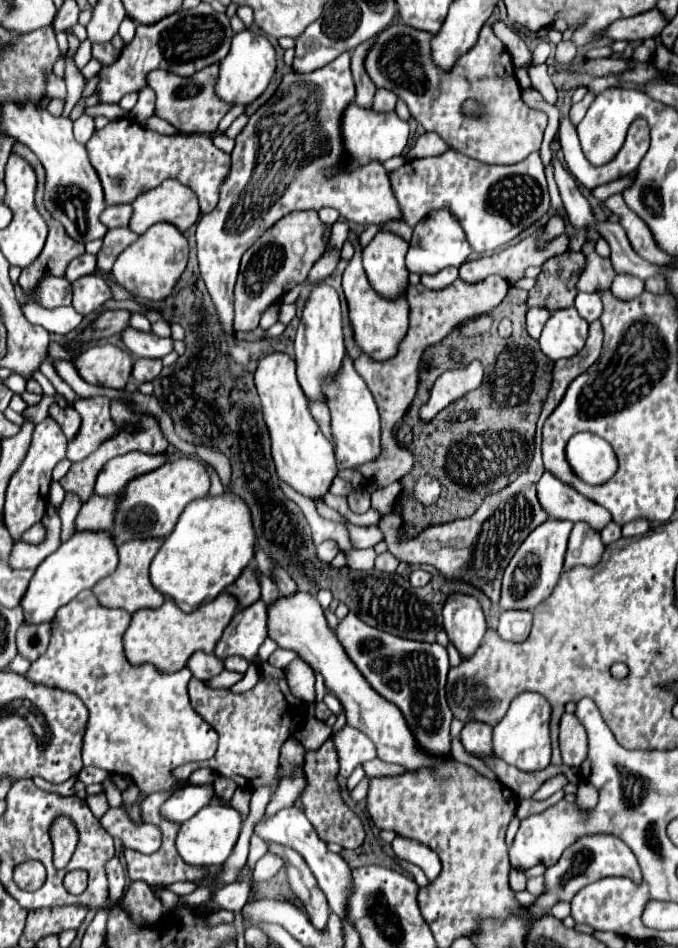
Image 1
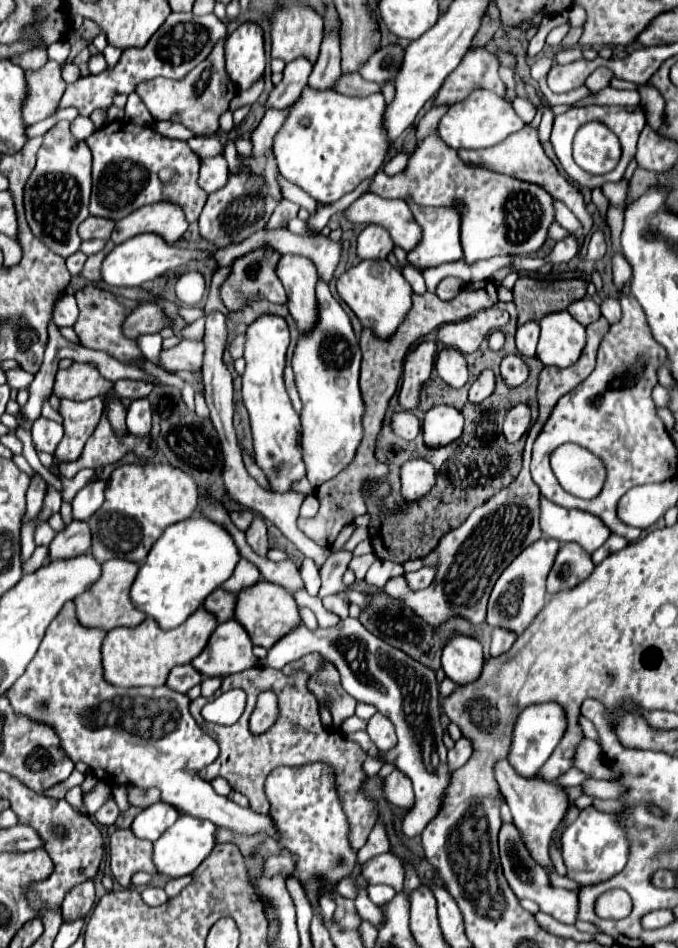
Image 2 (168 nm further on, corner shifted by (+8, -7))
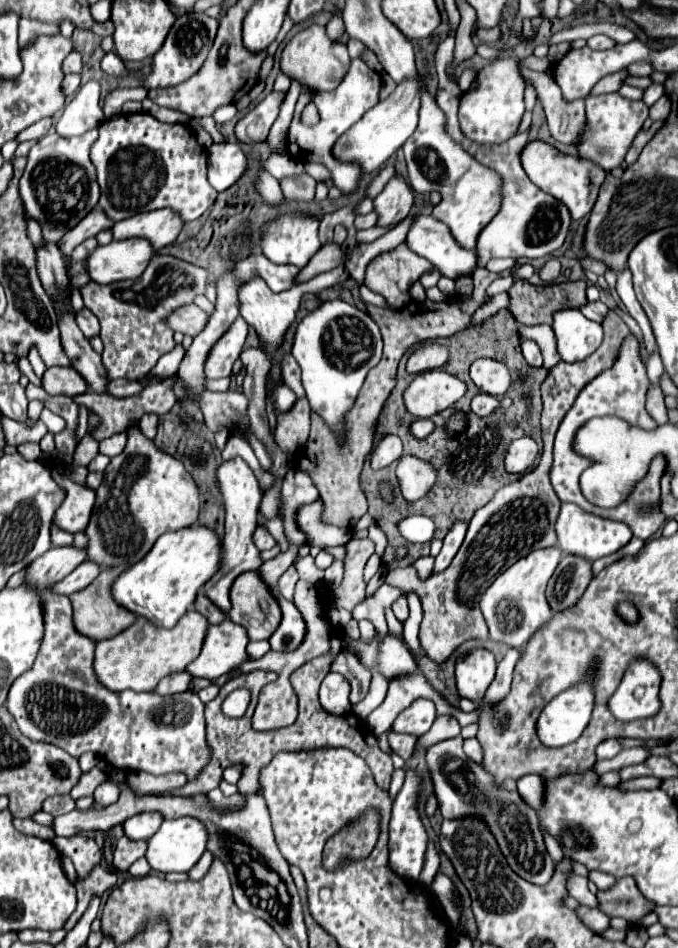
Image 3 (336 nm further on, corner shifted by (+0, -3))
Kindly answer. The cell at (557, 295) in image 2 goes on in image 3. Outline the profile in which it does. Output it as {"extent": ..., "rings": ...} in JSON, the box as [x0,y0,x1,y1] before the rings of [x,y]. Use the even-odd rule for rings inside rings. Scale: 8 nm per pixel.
{"extent":[508,280,586,324],"rings":[[[516,280],[508,290],[508,310],[518,324],[552,324],[552,314],[564,308],[582,308],[586,304],[584,282],[562,282],[550,286],[532,286]]]}

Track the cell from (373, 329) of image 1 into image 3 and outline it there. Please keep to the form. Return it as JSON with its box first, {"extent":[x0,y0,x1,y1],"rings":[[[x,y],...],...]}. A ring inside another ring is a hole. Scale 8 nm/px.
{"extent":[364,242,434,310],"rings":[[[402,242],[398,248],[376,256],[368,264],[364,284],[372,292],[382,294],[392,308],[400,310],[410,302],[408,288],[412,282],[420,280],[420,276],[432,268],[434,266],[430,266],[430,262],[420,258],[406,246],[406,242]]]}

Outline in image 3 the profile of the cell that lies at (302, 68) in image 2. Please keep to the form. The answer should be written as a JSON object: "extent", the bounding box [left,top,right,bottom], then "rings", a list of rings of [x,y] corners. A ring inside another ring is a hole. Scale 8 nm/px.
{"extent":[234,90,284,144],"rings":[[[274,90],[258,106],[254,106],[246,116],[242,116],[234,128],[238,142],[244,142],[244,144],[264,142],[270,132],[270,126],[278,116],[282,100],[284,100],[284,94]]]}

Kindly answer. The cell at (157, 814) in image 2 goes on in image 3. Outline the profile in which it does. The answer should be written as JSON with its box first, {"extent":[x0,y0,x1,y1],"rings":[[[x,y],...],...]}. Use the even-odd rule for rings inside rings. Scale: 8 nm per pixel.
{"extent":[122,812,162,840],"rings":[[[142,812],[136,814],[132,818],[128,818],[122,828],[124,834],[130,840],[148,840],[150,836],[154,836],[154,830],[158,830],[158,826],[162,824],[162,816],[154,814],[154,812]]]}

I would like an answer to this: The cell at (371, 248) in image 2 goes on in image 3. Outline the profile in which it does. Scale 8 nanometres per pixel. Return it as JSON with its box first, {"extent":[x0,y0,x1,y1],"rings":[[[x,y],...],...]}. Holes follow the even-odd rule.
{"extent":[374,174,414,226],"rings":[[[394,174],[386,188],[376,196],[374,210],[380,214],[378,226],[388,226],[392,222],[402,222],[414,204],[414,192],[402,174]]]}

